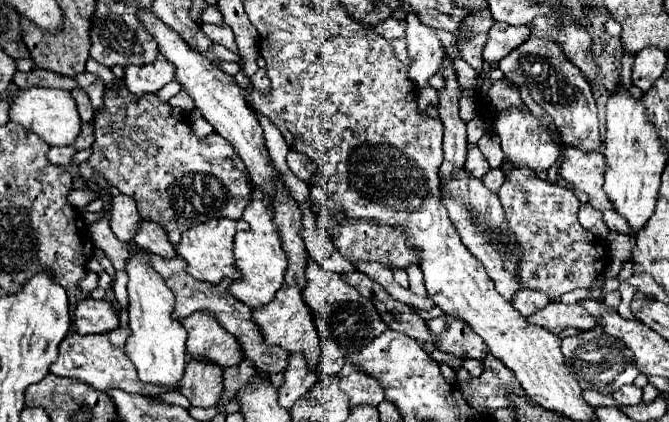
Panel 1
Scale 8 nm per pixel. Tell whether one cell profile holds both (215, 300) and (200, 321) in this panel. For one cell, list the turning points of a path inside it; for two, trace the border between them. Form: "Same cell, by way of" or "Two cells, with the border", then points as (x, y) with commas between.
Two cells, with the border (182, 321), (183, 318), (191, 316), (196, 311), (208, 310), (213, 312), (217, 320), (223, 325), (223, 328), (237, 337), (245, 358)

